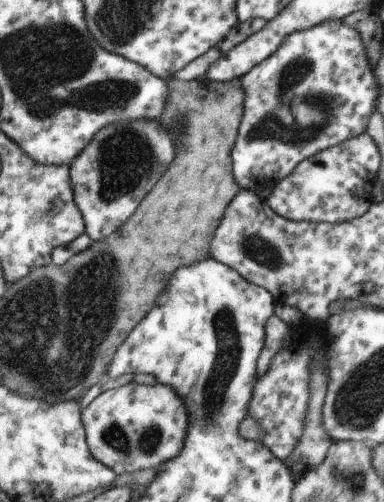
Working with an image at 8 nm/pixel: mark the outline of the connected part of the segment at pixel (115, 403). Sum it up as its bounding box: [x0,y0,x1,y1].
[81,382,188,476]

